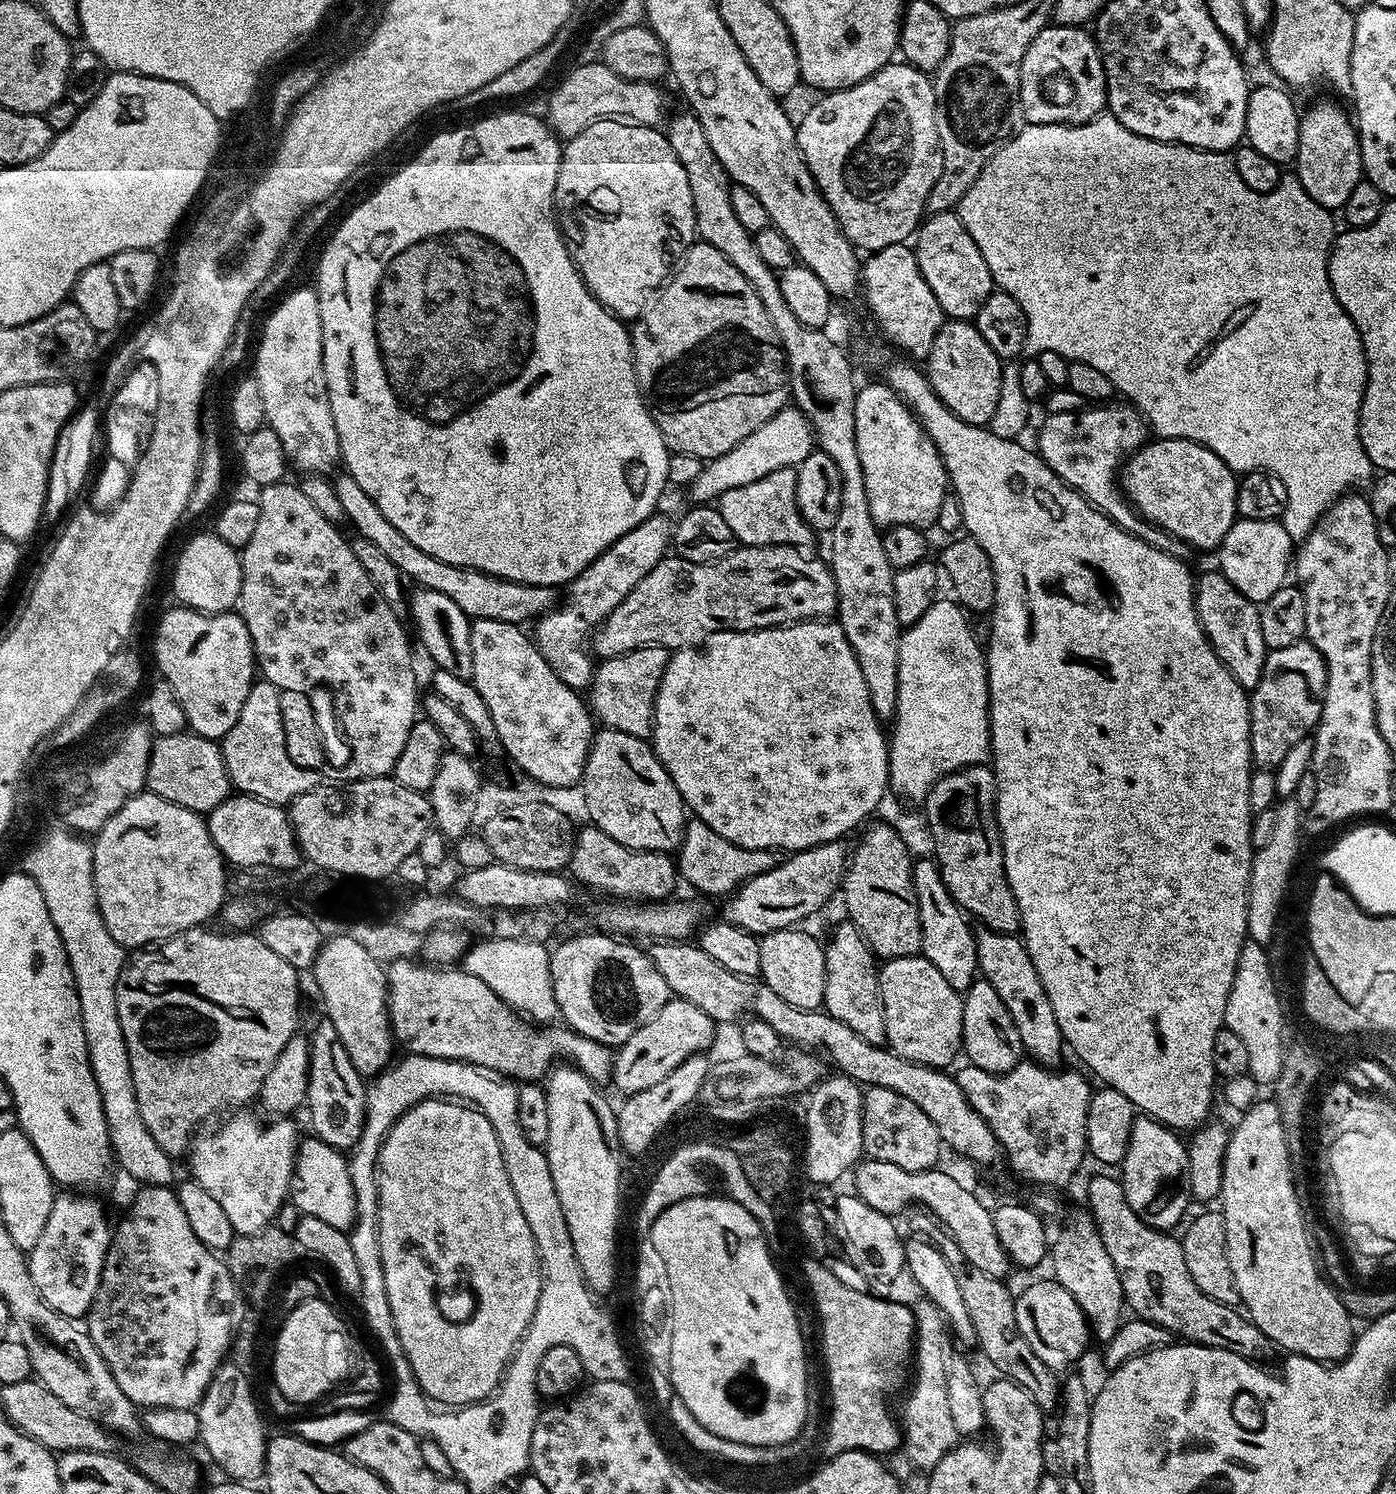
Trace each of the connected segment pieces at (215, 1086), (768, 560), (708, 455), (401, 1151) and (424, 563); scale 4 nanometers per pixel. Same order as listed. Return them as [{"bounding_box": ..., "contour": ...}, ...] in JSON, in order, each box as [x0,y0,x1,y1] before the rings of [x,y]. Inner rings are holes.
[{"bounding_box":[116,926,300,1158],"contour":[[[201,926],[199,928],[191,928],[185,932],[179,932],[176,936],[171,936],[169,940],[161,940],[155,946],[145,947],[143,950],[136,950],[125,959],[124,969],[120,972],[120,977],[116,983],[116,1005],[118,1006],[118,1022],[122,1026],[122,1038],[126,1038],[126,1050],[128,1051],[128,1061],[130,1062],[130,1074],[134,1082],[134,1094],[138,1098],[138,1111],[142,1114],[142,1122],[146,1122],[146,1130],[150,1130],[150,1135],[154,1137],[154,1142],[158,1142],[158,1146],[162,1146],[162,1150],[166,1150],[166,1154],[173,1158],[183,1157],[189,1151],[190,1145],[197,1135],[199,1126],[203,1120],[208,1120],[211,1116],[216,1116],[219,1112],[227,1113],[229,1110],[240,1110],[245,1107],[247,1100],[255,1101],[260,1094],[260,1087],[266,1078],[266,1074],[270,1074],[270,1066],[274,1066],[274,1058],[278,1058],[278,1054],[282,1054],[282,1046],[286,1046],[286,1042],[290,1042],[292,1036],[297,1035],[296,1019],[300,1016],[300,980],[298,970],[294,966],[290,966],[290,962],[285,962],[279,954],[273,954],[268,947],[260,941],[259,935],[253,934],[248,930],[219,930],[220,932],[211,932],[211,927]]]},{"bounding_box":[590,544,836,658],"contour":[[[771,544],[770,546],[758,546],[757,548],[740,546],[737,547],[736,551],[731,552],[720,560],[715,560],[712,564],[690,562],[689,560],[683,560],[681,556],[668,554],[665,555],[663,560],[658,562],[658,566],[654,566],[654,570],[650,570],[650,574],[646,574],[646,578],[642,578],[642,582],[638,582],[638,586],[634,586],[634,590],[630,590],[630,594],[626,594],[626,598],[606,617],[604,623],[592,633],[590,637],[590,651],[593,657],[607,658],[610,656],[621,656],[630,650],[640,648],[644,644],[657,644],[669,650],[695,648],[697,644],[703,642],[707,636],[714,635],[715,632],[753,632],[755,628],[787,626],[801,620],[828,618],[835,613],[835,610],[836,583],[834,582],[834,574],[831,567],[825,561],[823,564],[818,557],[811,556],[808,550],[804,548],[795,548],[789,544]]]},{"bounding_box":[630,242,789,462],"contour":[[[694,242],[690,245],[676,271],[659,289],[658,295],[649,303],[648,309],[631,325],[630,335],[636,383],[640,386],[640,395],[643,396],[648,413],[654,418],[669,453],[694,454],[705,462],[718,458],[726,454],[726,450],[734,450],[734,446],[738,446],[738,442],[742,442],[746,434],[754,434],[754,430],[758,430],[762,422],[770,422],[770,418],[777,416],[789,403],[788,359],[784,353],[784,343],[778,338],[778,330],[774,330],[774,322],[770,322],[770,314],[766,314],[766,306],[762,306],[758,294],[754,294],[754,286],[750,286],[750,282],[742,278],[741,272],[732,263],[726,262],[726,254],[722,254],[722,250],[714,250],[714,246],[703,242]]]},{"bounding_box":[376,1098,542,1406],"contour":[[[429,1098],[400,1115],[398,1122],[394,1122],[394,1126],[389,1130],[384,1145],[380,1147],[376,1222],[382,1274],[386,1278],[386,1298],[390,1302],[394,1330],[398,1334],[398,1342],[402,1342],[402,1350],[414,1370],[414,1378],[419,1382],[420,1389],[429,1400],[440,1406],[478,1404],[481,1400],[489,1399],[495,1393],[521,1336],[528,1331],[528,1324],[538,1306],[542,1273],[534,1234],[530,1234],[530,1225],[526,1223],[526,1218],[518,1207],[518,1198],[514,1198],[514,1190],[506,1174],[494,1126],[490,1126],[490,1122],[477,1108],[451,1098]]]},{"bounding_box":[334,474,558,625],"contour":[[[341,474],[340,477],[335,477],[334,483],[342,502],[345,521],[356,527],[356,536],[370,538],[374,546],[381,548],[390,557],[390,562],[398,566],[401,577],[409,581],[412,579],[413,585],[446,594],[472,620],[494,618],[498,622],[523,625],[524,620],[535,621],[556,607],[558,592],[555,587],[504,580],[500,576],[491,576],[489,572],[482,572],[479,568],[464,568],[459,562],[439,560],[434,558],[434,554],[426,554],[426,550],[418,550],[418,546],[414,546],[414,542],[410,542],[410,538],[406,538],[406,534],[398,530],[398,526],[392,525],[382,514],[382,510],[378,510],[378,506],[374,506],[374,498],[370,498],[370,494],[366,494],[366,490],[362,490],[362,486],[358,486],[352,476]]]}]

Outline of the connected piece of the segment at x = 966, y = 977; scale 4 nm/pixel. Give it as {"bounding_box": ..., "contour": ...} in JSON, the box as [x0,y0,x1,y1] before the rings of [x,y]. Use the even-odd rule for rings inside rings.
{"bounding_box":[912,859,978,994],"contour":[[[917,859],[912,866],[912,881],[918,898],[918,914],[922,926],[922,955],[931,964],[938,966],[938,974],[942,974],[942,978],[950,982],[955,992],[963,994],[978,979],[974,928],[967,924],[969,921],[965,913],[946,890],[940,877],[940,865],[935,859]]]}

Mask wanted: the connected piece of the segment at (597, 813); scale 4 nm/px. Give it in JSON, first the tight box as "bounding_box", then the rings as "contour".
{"bounding_box":[582,727,686,854],"contour":[[[601,727],[592,738],[582,785],[586,794],[587,809],[590,810],[591,823],[606,834],[610,834],[614,842],[622,842],[622,846],[639,852],[672,854],[684,841],[686,823],[684,799],[678,794],[678,786],[674,786],[670,774],[662,766],[648,740],[634,738],[634,734],[626,734],[622,730]]]}

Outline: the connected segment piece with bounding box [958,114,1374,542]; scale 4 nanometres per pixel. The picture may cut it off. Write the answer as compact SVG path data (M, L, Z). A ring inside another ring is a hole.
M1101 114L1084 124L1025 123L1024 127L1011 140L1001 146L998 154L994 154L994 158L990 158L990 162L986 162L986 166L982 170L982 174L978 174L974 186L970 186L970 190L966 190L966 194L958 206L958 215L962 226L966 226L970 238L974 238L974 242L978 242L978 250L982 250L982 258L986 258L986 266L990 266L993 285L999 291L1010 294L1010 298L1014 298L1018 302L1018 306L1022 306L1022 314L1026 314L1024 352L1029 357L1034 358L1042 350L1054 350L1054 354L1062 354L1069 362L1073 360L1087 362L1090 366L1095 366L1100 373L1106 374L1106 378L1110 378L1113 389L1119 395L1120 392L1124 395L1121 397L1144 417L1147 427L1151 431L1153 428L1159 439L1198 442L1214 454L1218 454L1218 458L1222 458L1222 462L1226 462L1226 466L1230 466L1230 470L1237 474L1262 471L1273 472L1278 478L1282 478L1282 486L1286 486L1286 510L1282 517L1282 523L1286 534L1290 534L1293 542L1304 540L1306 534L1310 534L1310 530L1318 522L1320 515L1334 501L1353 490L1363 489L1360 487L1364 483L1365 487L1373 479L1374 466L1362 446L1362 438L1360 437L1360 407L1364 397L1364 387L1368 381L1368 360L1364 357L1364 347L1360 341L1358 330L1346 314L1346 310L1342 310L1328 277L1328 256L1332 253L1334 239L1334 231L1332 232L1332 218L1334 216L1331 211L1324 209L1318 202L1314 202L1310 195L1306 194L1306 190L1303 189L1302 182L1299 181L1297 175L1281 175L1280 185L1274 190L1255 192L1250 190L1250 186L1246 186L1246 182L1242 182L1242 177L1238 175L1235 155L1227 152L1207 152L1201 148L1187 148L1184 144L1167 144L1151 140L1145 136L1134 134L1134 130L1126 130L1126 126L1122 126L1122 122L1118 122L1118 118L1114 118L1110 114Z

